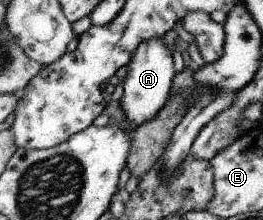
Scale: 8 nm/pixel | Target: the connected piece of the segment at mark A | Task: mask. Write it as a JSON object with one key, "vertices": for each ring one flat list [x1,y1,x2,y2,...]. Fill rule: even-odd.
{"vertices":[[163,37,151,38,141,42,128,64,128,72,122,80,124,86,123,96,120,101,126,123,133,128,153,120,157,112,167,104,169,92,175,78,175,62,171,50,165,46]]}

